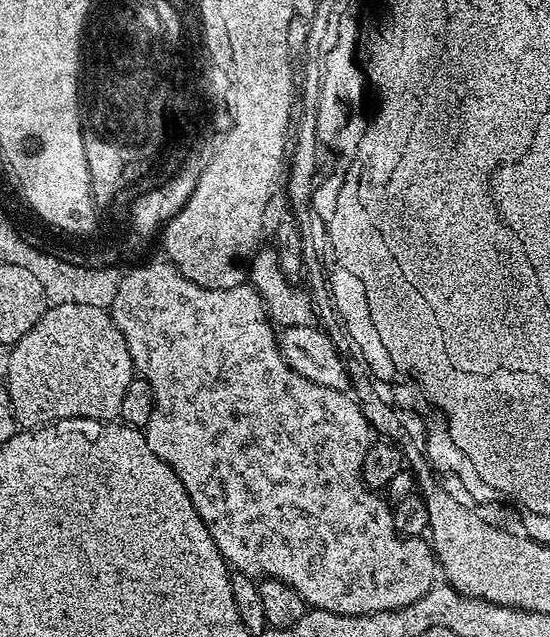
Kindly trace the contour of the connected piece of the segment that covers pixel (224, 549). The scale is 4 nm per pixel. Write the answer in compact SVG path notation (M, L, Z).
M162 262L163 264L143 264L140 268L135 268L132 272L124 271L122 273L119 285L117 286L117 294L113 298L110 306L111 317L117 326L117 330L121 330L121 334L125 338L125 342L129 346L129 354L131 355L131 363L134 371L138 373L142 379L145 379L153 386L155 394L155 409L149 418L145 435L149 442L149 450L153 450L153 454L157 454L157 458L161 458L161 462L165 462L177 474L177 478L181 478L181 482L185 486L185 490L189 494L189 498L193 502L193 506L201 514L201 518L207 524L209 534L213 538L213 542L217 546L217 550L222 554L223 559L227 561L228 565L235 572L243 572L245 575L252 578L266 578L269 580L280 580L285 582L293 590L297 590L297 594L301 594L303 603L311 608L320 608L321 610L329 610L333 614L349 614L350 616L360 616L361 614L373 614L381 610L397 610L409 606L409 602L417 602L417 598L421 598L421 594L425 594L431 588L434 588L437 583L437 561L435 553L428 541L420 537L407 537L400 535L396 526L394 525L394 514L392 512L392 505L386 504L382 500L378 491L372 490L365 486L363 481L363 463L365 462L365 454L369 450L371 441L373 439L373 426L365 418L363 408L360 406L358 399L354 395L347 392L338 392L332 388L325 386L317 386L317 382L309 382L309 378L301 378L301 374L293 371L279 349L279 342L277 339L277 328L272 323L267 314L266 304L262 300L261 294L250 283L244 282L237 286L229 286L228 288L206 288L197 282L193 282L189 278L185 278L182 272L170 262Z

